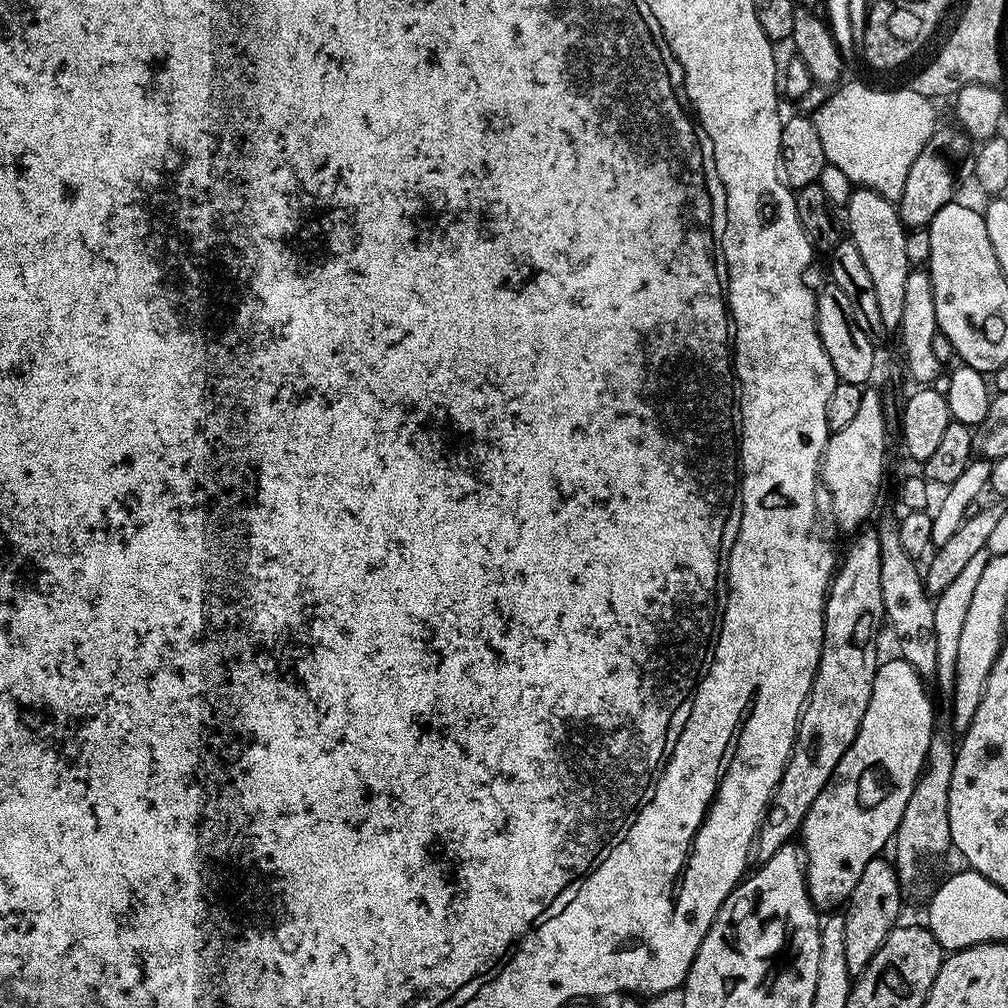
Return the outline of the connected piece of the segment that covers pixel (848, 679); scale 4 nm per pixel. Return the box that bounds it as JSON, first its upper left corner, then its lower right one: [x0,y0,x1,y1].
[754,526,886,861]

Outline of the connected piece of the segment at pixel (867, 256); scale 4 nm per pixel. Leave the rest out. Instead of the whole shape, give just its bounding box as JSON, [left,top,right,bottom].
[846,187,914,333]

